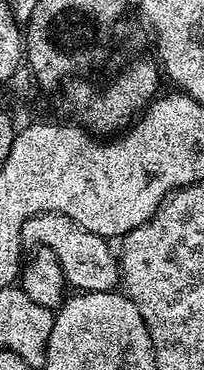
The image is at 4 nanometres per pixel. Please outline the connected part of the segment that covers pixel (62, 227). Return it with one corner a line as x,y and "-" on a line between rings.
39,214
26,222
20,230
21,239
28,238
37,247
45,246
58,256
58,264
62,264
64,281
69,287
75,288
80,292
106,292
115,291
121,285
122,275
120,272
120,263
117,255
112,254
109,243
94,232
74,224
61,214

